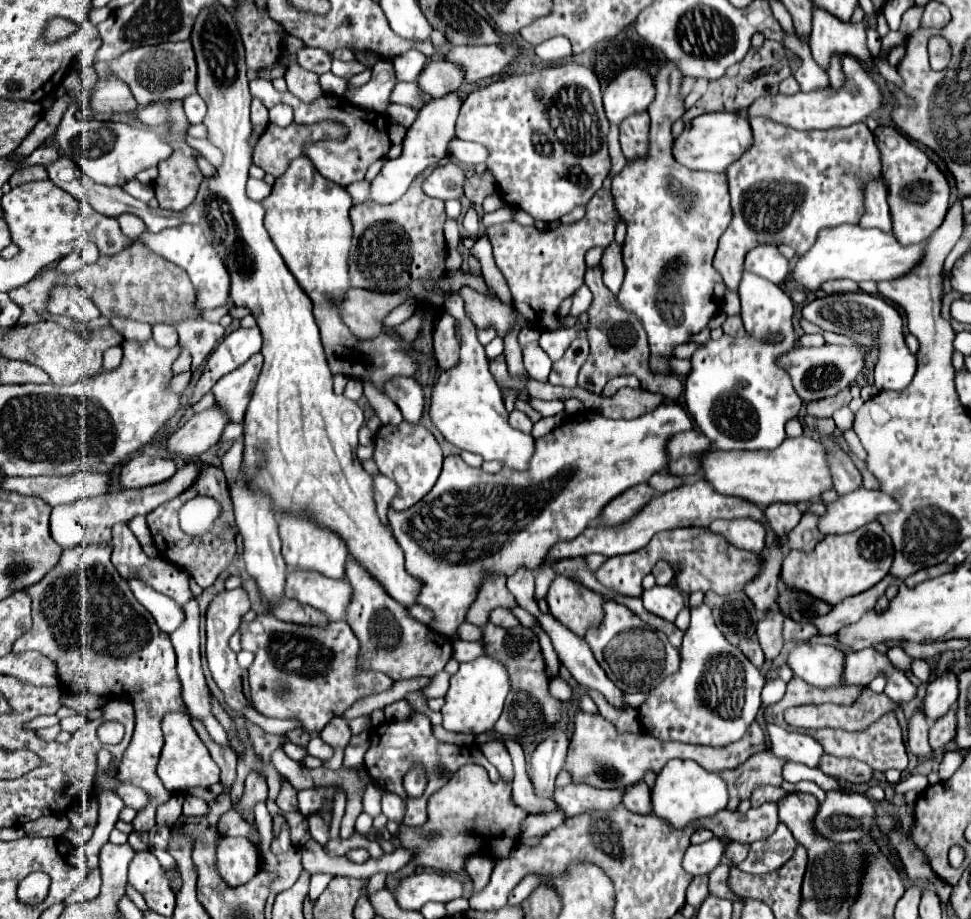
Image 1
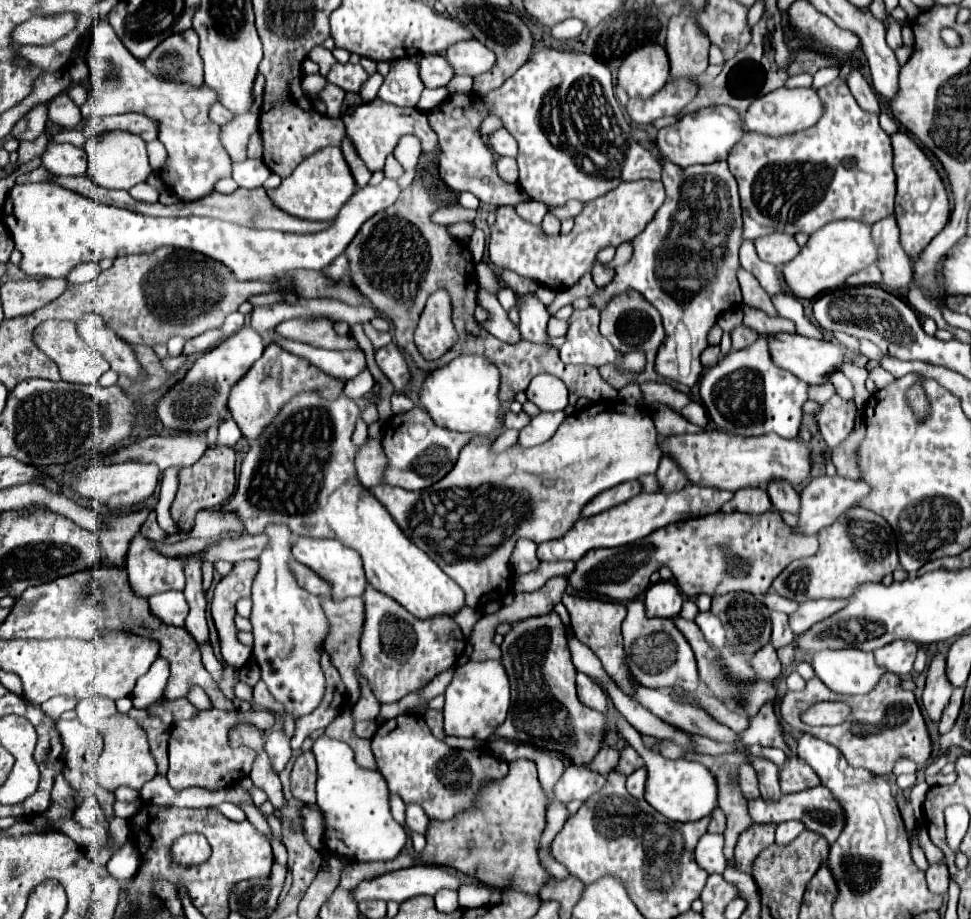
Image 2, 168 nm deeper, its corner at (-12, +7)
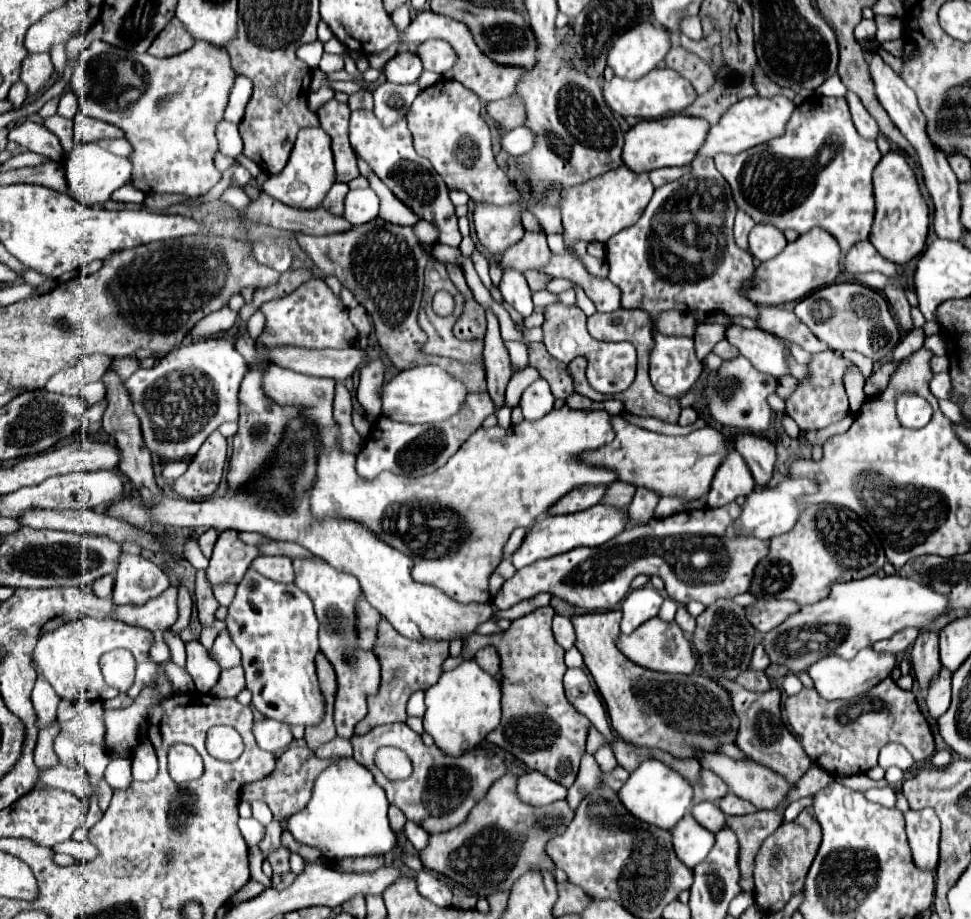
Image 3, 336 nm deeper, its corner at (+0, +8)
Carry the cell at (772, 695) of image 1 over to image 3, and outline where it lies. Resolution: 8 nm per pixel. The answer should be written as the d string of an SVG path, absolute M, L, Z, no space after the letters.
M788 673L788 675L782 679L782 691L784 691L786 695L796 695L796 693L800 693L800 689L802 689L802 683L800 683L800 679L798 679L794 673Z

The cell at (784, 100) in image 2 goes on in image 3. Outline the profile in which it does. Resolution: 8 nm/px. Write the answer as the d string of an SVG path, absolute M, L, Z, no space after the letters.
M754 95L754 97L742 99L736 105L732 105L732 109L728 109L716 125L710 127L708 139L698 155L704 155L704 157L714 157L718 153L736 155L736 153L742 153L742 151L752 149L756 145L768 143L770 139L780 137L780 133L784 133L786 123L790 121L794 109L796 109L794 101L790 101L784 95L774 95L774 97Z

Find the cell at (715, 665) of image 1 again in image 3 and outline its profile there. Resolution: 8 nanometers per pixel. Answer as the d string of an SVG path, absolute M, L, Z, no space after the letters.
M678 607L678 613L676 613L676 623L680 625L680 629L696 629L696 619L688 613L686 607Z

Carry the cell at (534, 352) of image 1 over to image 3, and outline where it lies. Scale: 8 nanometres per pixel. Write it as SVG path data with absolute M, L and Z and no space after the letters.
M506 269L500 281L500 291L504 295L504 301L512 305L524 319L532 315L534 305L532 305L532 291L520 271Z

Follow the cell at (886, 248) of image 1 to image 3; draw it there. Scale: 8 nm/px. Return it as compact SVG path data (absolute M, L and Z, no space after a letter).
M810 229L794 243L788 243L780 255L764 261L756 269L752 287L748 289L748 297L756 305L782 305L790 301L800 301L802 297L806 297L806 293L836 283L840 275L840 257L842 249L826 229Z

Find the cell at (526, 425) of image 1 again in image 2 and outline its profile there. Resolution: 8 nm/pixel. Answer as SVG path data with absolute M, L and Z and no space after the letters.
M508 412L508 414L506 414L506 420L504 420L504 426L506 426L506 428L516 428L516 430L522 430L528 422L530 422L530 418L528 418L524 412L520 412L520 414Z

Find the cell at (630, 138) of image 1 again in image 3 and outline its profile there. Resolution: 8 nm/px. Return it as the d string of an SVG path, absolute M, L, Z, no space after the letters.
M654 69L648 73L648 77L642 77L640 81L624 81L614 77L612 81L604 83L604 99L610 105L612 111L616 111L622 117L644 117L644 119L658 119L670 113L680 113L684 107L688 107L696 97L694 87L688 79L678 75L672 69Z

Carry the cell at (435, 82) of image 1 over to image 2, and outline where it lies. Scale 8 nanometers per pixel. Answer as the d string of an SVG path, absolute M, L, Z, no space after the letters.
M426 54L420 60L420 80L426 88L440 88L446 86L452 78L452 66L440 54Z

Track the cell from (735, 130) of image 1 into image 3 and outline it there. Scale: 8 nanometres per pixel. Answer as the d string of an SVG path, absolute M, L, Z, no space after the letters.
M668 115L654 121L642 121L624 135L626 143L622 151L622 161L626 167L630 167L636 173L648 173L660 167L690 165L696 153L700 151L700 145L704 145L706 141L708 129L710 125L704 119L690 115Z

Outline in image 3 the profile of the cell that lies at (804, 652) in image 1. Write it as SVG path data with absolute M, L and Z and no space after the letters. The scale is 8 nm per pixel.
M866 647L854 659L842 659L842 657L834 657L834 655L822 657L814 665L810 665L808 675L812 677L816 691L824 699L834 701L834 699L850 699L850 697L856 697L856 695L870 691L874 685L878 685L882 679L886 679L892 673L894 665L896 665L894 655L876 653L872 647Z

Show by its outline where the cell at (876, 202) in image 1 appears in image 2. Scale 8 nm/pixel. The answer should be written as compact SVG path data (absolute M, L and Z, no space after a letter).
M894 216L884 218L872 226L872 238L878 246L878 266L884 276L882 288L896 294L906 294L914 274L906 252L900 246L900 232Z

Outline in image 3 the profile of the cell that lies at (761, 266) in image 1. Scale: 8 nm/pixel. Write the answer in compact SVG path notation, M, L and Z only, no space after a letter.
M754 225L750 231L750 255L758 261L776 257L786 247L786 237L772 225Z

